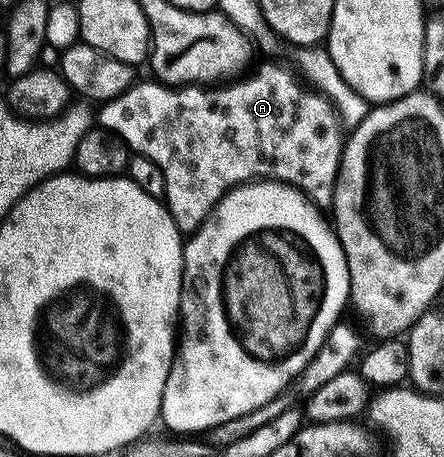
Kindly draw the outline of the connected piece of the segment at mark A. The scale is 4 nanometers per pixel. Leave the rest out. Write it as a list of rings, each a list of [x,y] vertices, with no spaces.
[[[264,63],[257,69],[254,75],[249,74],[247,77],[244,77],[249,77],[249,79],[241,78],[239,81],[232,81],[227,85],[213,86],[211,89],[204,85],[173,87],[159,81],[151,81],[152,83],[136,81],[118,97],[107,100],[101,106],[104,108],[98,111],[98,123],[99,126],[106,128],[107,131],[113,131],[126,144],[129,152],[150,157],[150,161],[154,161],[154,165],[158,165],[158,169],[162,169],[162,177],[166,181],[163,202],[166,204],[169,213],[172,215],[172,220],[176,222],[176,227],[181,233],[191,233],[198,230],[201,223],[207,219],[209,213],[215,209],[216,203],[227,191],[249,181],[289,183],[292,187],[297,187],[298,190],[307,195],[309,200],[315,203],[317,207],[328,209],[332,206],[332,194],[336,188],[336,175],[340,171],[340,157],[344,154],[344,144],[346,142],[345,136],[343,134],[340,136],[342,124],[335,108],[329,103],[328,99],[312,89],[305,89],[306,91],[303,91],[296,84],[296,81],[298,82],[297,76],[292,71],[291,73],[286,68],[279,67],[276,63]]]

